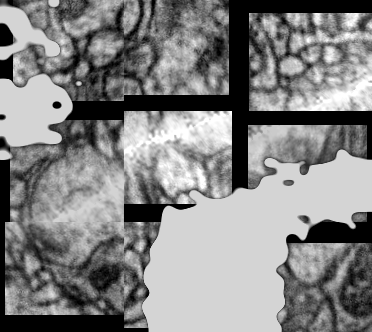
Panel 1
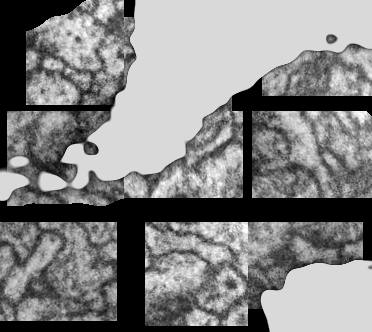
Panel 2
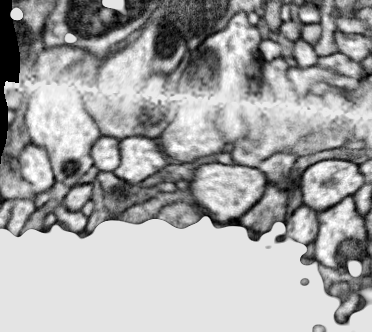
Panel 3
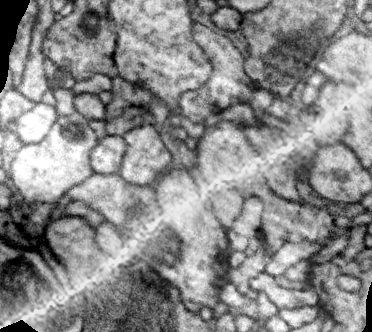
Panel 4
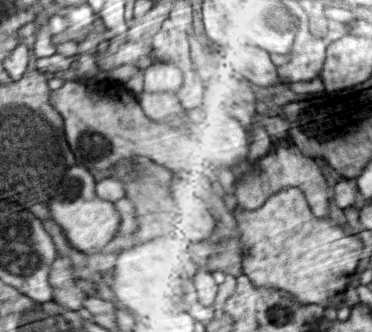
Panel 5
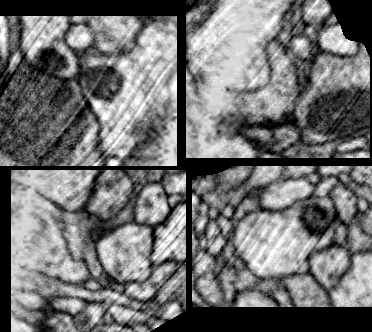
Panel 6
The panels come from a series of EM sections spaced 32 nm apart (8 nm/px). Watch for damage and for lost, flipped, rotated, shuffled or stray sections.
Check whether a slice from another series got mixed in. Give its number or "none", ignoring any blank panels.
2

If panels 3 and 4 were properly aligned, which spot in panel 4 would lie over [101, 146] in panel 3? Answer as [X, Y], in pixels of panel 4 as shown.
[100, 160]

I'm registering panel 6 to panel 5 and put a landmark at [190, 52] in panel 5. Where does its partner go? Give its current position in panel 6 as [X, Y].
[65, 238]

